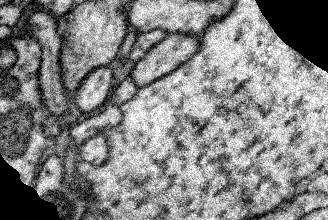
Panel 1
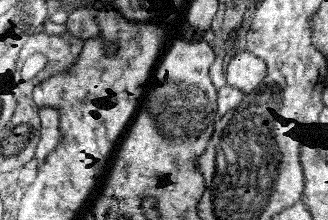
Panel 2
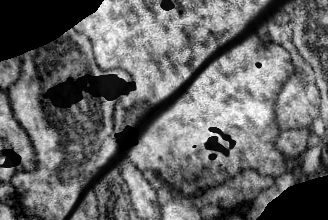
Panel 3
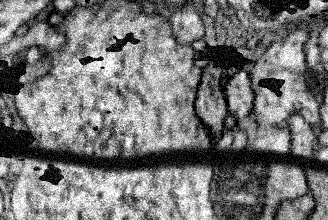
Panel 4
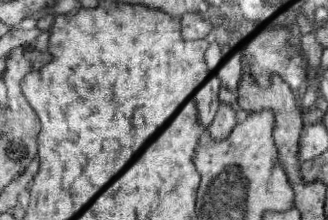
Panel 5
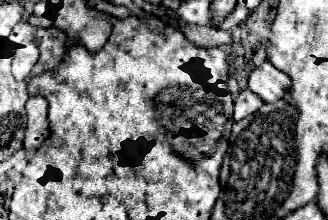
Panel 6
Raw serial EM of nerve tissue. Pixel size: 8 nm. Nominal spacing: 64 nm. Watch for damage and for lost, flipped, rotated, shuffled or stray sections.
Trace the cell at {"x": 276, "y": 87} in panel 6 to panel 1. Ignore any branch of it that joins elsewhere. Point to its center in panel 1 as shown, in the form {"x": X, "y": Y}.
{"x": 91, "y": 95}

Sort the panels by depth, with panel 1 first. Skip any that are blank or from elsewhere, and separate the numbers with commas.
1, 5, 4, 3, 2, 6

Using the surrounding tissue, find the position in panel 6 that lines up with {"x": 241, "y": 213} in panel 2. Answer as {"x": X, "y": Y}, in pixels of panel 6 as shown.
{"x": 249, "y": 218}

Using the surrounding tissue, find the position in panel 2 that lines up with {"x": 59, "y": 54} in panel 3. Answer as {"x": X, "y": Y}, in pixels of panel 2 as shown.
{"x": 233, "y": 215}

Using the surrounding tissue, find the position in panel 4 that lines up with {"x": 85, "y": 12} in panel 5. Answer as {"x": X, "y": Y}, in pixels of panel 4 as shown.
{"x": 72, "y": 15}

